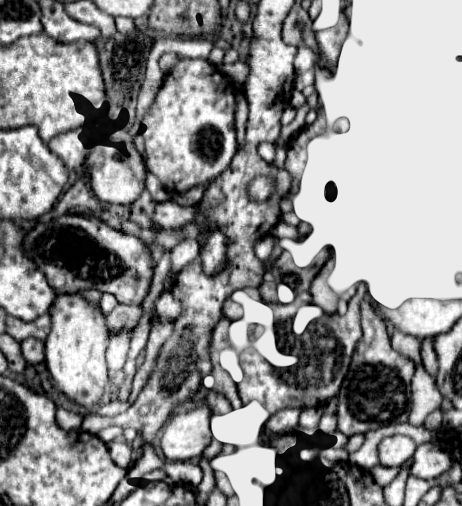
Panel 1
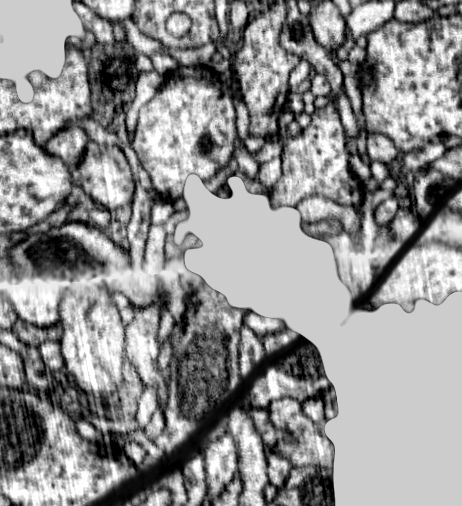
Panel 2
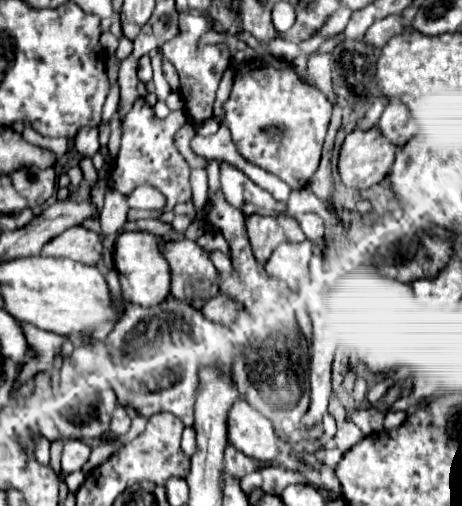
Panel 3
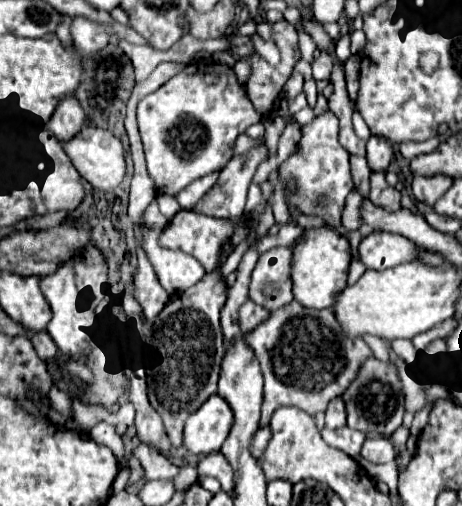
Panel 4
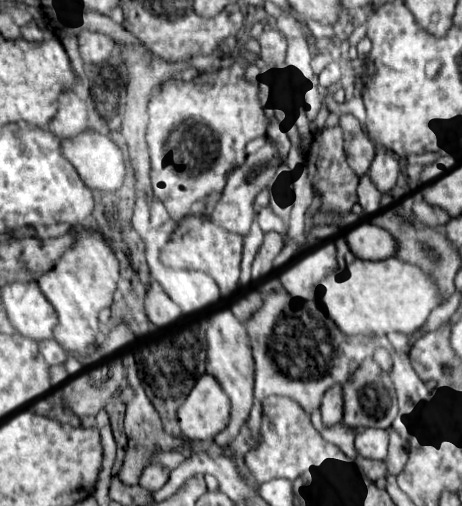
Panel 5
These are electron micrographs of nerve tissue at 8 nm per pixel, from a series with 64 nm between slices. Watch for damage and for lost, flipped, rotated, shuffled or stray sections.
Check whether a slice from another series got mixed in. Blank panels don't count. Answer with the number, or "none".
none

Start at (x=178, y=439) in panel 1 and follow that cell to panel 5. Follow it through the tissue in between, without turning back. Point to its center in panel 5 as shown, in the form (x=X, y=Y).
(x=206, y=412)

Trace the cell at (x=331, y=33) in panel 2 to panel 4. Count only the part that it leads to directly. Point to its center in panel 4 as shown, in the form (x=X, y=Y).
(x=329, y=0)

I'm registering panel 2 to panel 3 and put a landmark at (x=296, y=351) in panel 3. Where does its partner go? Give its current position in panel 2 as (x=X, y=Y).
(x=180, y=360)

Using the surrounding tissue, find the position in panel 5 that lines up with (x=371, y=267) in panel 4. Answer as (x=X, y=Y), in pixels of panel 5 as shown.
(x=365, y=258)

